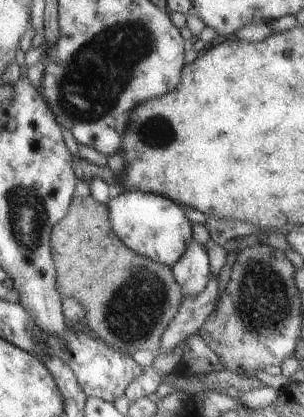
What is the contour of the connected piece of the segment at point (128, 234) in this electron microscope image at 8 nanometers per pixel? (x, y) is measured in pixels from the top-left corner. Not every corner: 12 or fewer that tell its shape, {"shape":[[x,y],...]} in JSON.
{"shape":[[115,192],[108,205],[126,246],[173,267],[194,240],[182,205]]}

